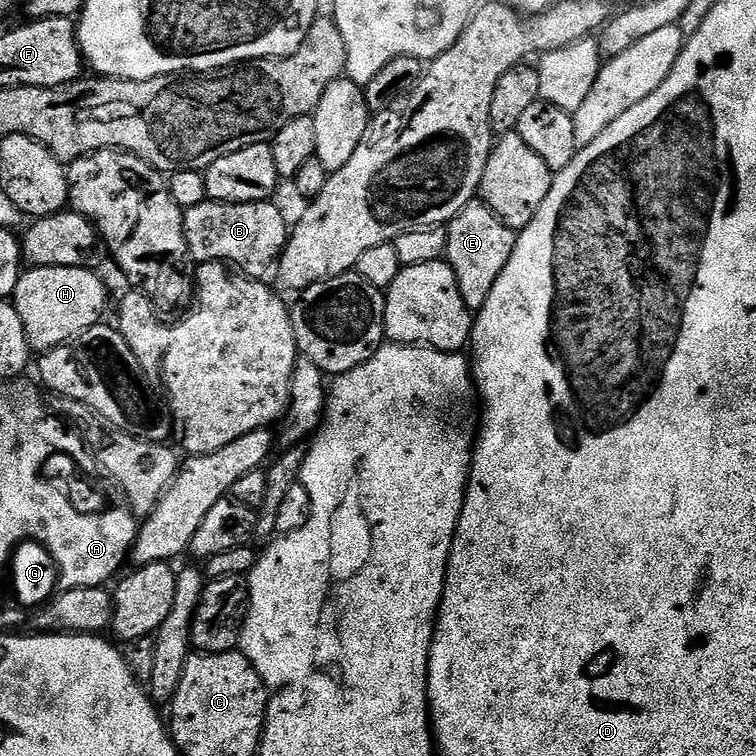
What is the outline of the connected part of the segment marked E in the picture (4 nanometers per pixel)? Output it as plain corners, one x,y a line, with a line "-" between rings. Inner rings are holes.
479,198
465,206
455,218
448,221
446,227
448,229
446,262
454,270
462,302
466,302
468,309
475,314
482,306
486,306
486,298
490,298
490,290
494,290
498,274
506,270
510,254
514,254
517,233
507,228

